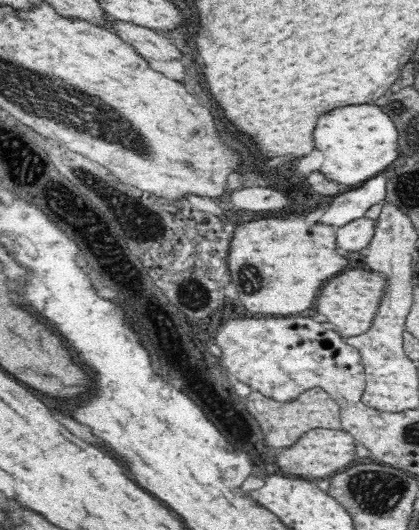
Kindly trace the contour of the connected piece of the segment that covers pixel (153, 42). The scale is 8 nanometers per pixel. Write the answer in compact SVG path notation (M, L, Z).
M109 18L108 25L110 25L108 29L131 45L133 50L144 58L161 61L181 59L181 52L169 41L169 38L157 34L152 29L115 18Z

